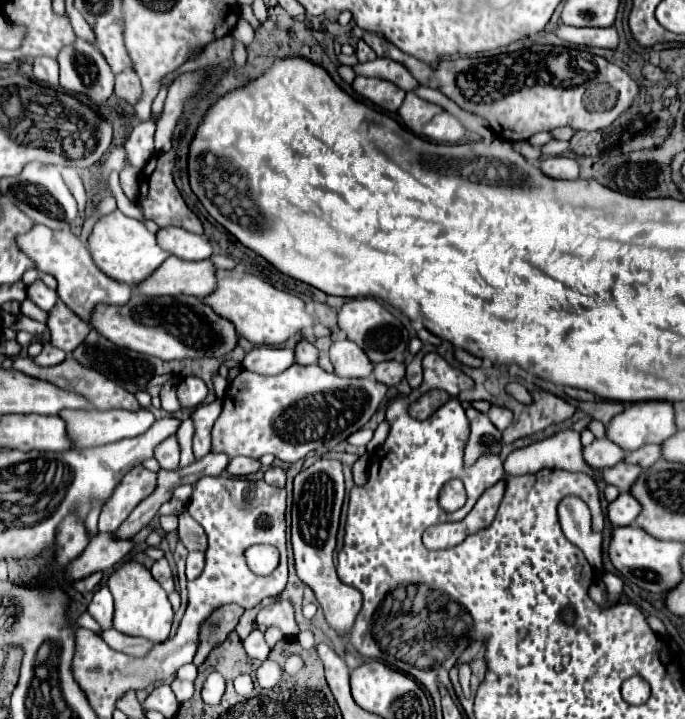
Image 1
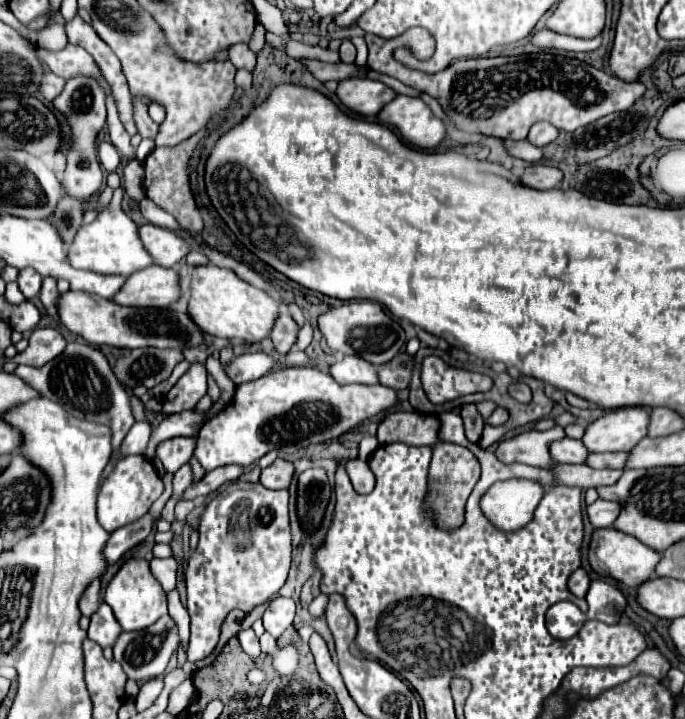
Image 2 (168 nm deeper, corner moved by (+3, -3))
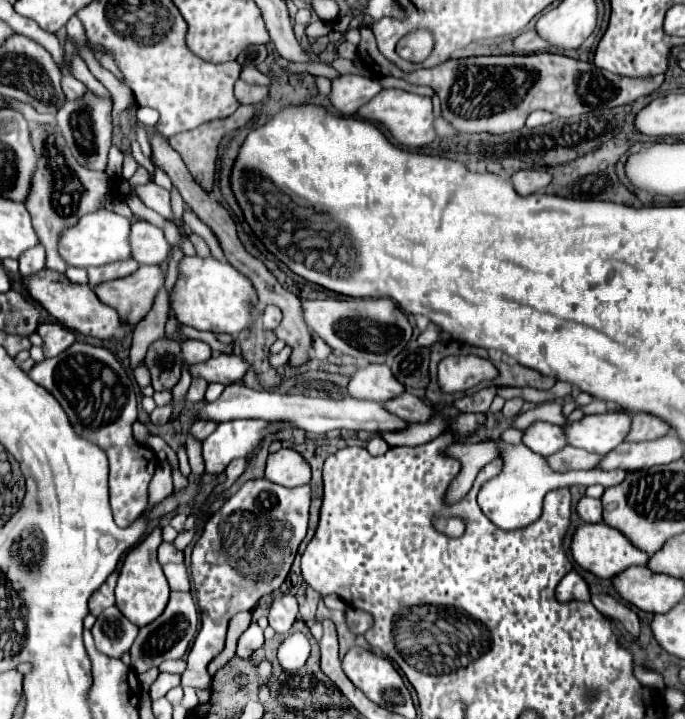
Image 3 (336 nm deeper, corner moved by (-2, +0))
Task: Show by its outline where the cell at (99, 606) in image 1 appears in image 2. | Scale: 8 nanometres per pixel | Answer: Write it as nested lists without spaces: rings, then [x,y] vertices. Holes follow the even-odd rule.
[[[104,602],[98,612],[92,614],[92,622],[88,628],[88,638],[94,640],[96,644],[100,644],[102,648],[112,648],[116,638],[122,634],[122,626],[118,624],[118,620],[112,614],[112,608]]]

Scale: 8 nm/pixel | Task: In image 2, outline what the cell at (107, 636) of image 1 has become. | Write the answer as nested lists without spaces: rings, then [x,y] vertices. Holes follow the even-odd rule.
[[[164,614],[162,618],[158,618],[152,626],[148,626],[144,630],[122,632],[116,646],[114,646],[114,660],[122,664],[128,678],[132,678],[136,682],[138,680],[150,680],[150,678],[162,676],[172,654],[178,650],[178,646],[180,646],[178,626],[168,614]]]

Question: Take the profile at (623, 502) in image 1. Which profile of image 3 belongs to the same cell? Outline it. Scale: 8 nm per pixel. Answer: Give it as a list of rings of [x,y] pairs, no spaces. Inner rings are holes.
[[[583,497],[577,505],[577,513],[585,523],[601,523],[603,521],[603,505],[601,499]]]

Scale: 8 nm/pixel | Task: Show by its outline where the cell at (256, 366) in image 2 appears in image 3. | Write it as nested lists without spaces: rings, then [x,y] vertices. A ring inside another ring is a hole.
[[[221,353],[219,357],[211,357],[205,363],[189,367],[191,375],[201,375],[207,383],[223,383],[223,385],[241,381],[249,369],[251,363],[235,353]]]

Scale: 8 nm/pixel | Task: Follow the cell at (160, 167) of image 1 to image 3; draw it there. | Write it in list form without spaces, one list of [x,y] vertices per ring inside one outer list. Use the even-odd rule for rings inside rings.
[[[241,105],[241,107],[239,107],[231,117],[227,117],[227,119],[215,119],[215,121],[209,121],[209,123],[199,125],[199,127],[193,129],[193,131],[185,131],[185,133],[179,133],[179,135],[169,137],[171,147],[183,157],[183,161],[185,161],[189,173],[193,175],[193,179],[195,179],[207,193],[211,193],[211,187],[213,187],[219,141],[221,141],[223,135],[227,135],[229,131],[233,131],[233,129],[245,125],[251,117],[253,117],[253,105]]]

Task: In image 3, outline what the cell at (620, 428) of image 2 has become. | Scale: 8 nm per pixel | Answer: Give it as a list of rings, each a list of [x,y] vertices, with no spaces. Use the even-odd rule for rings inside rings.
[[[625,411],[615,413],[603,413],[603,415],[585,415],[577,423],[565,425],[567,443],[571,447],[579,447],[593,453],[609,453],[619,443],[625,441],[625,437],[631,431],[631,415]]]

